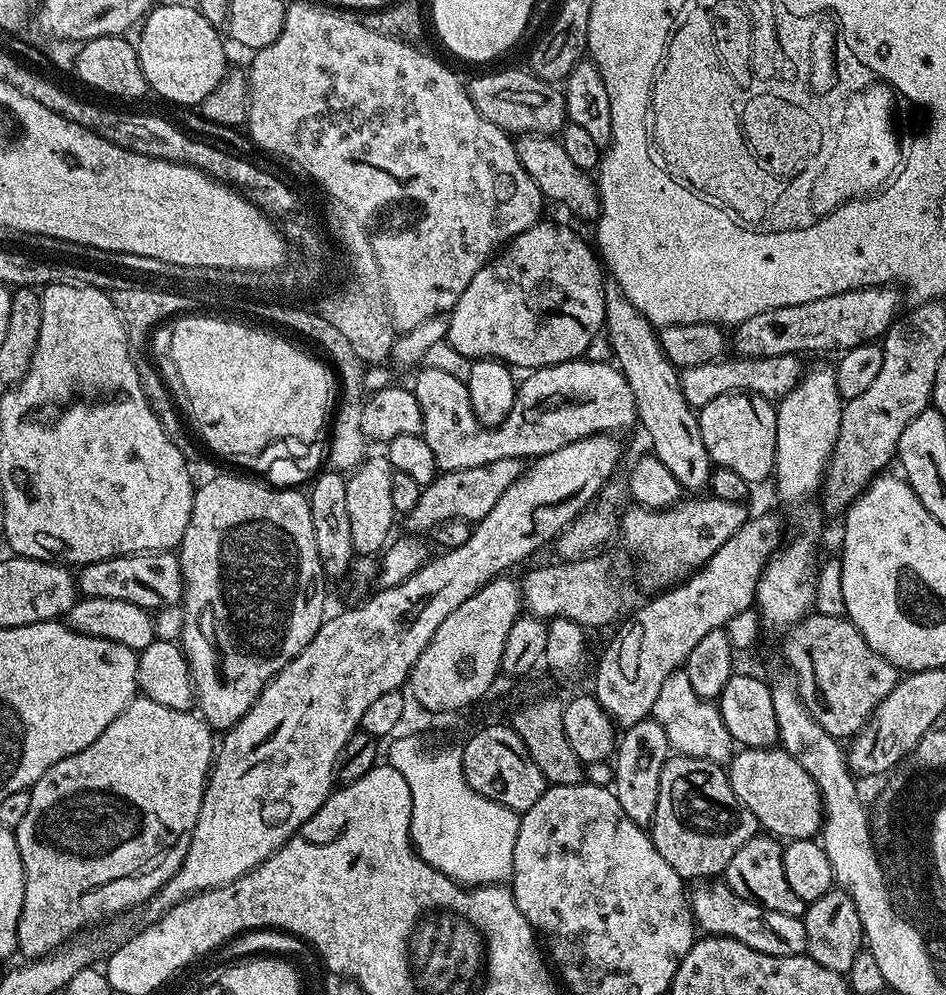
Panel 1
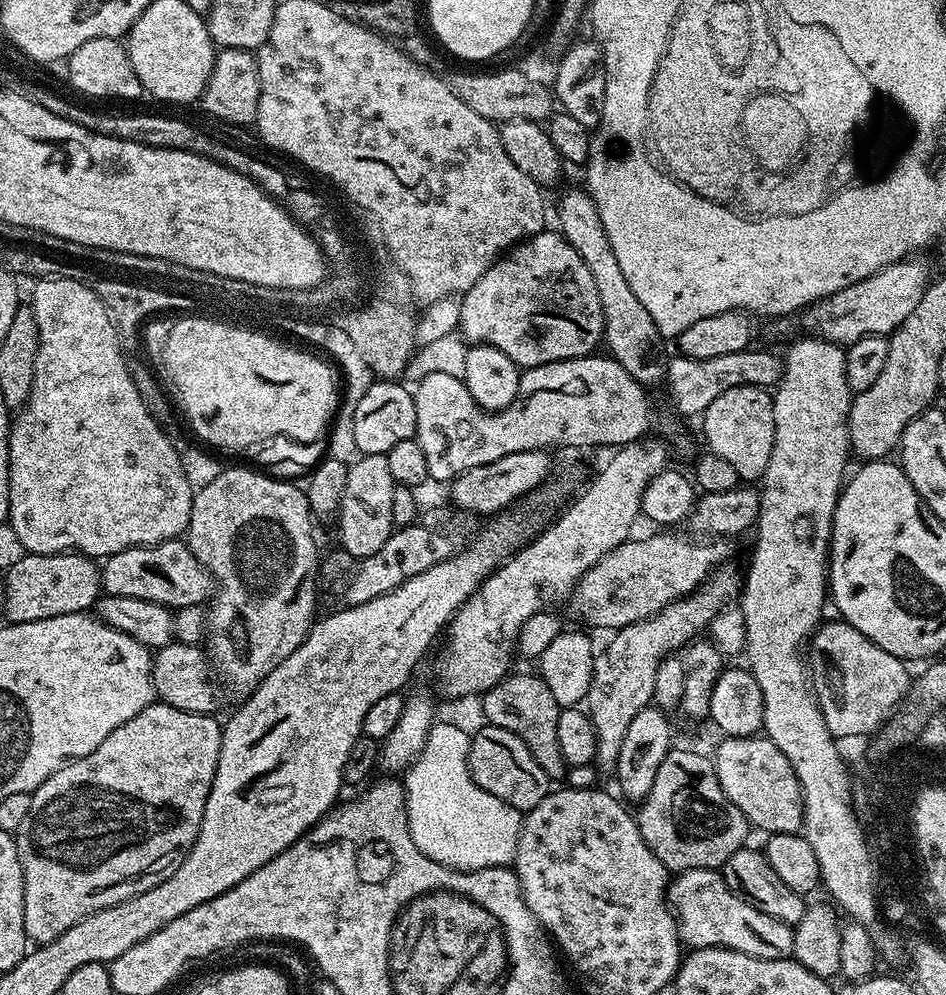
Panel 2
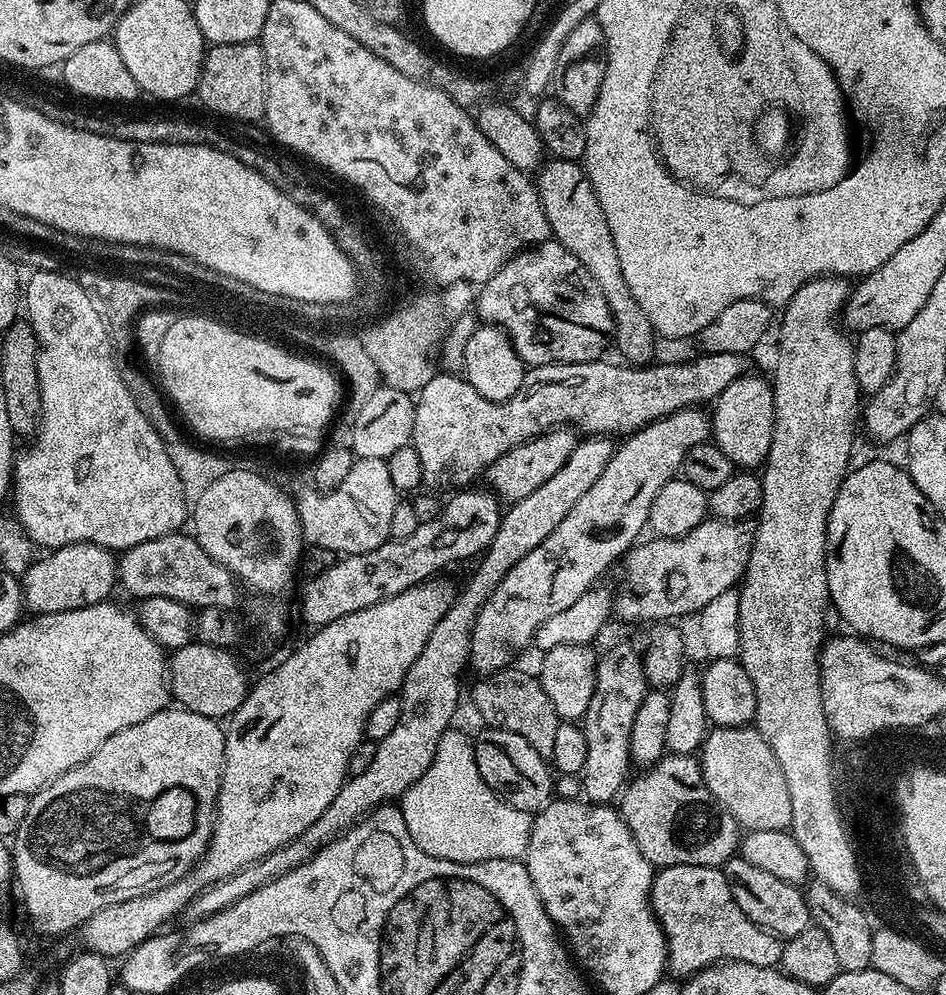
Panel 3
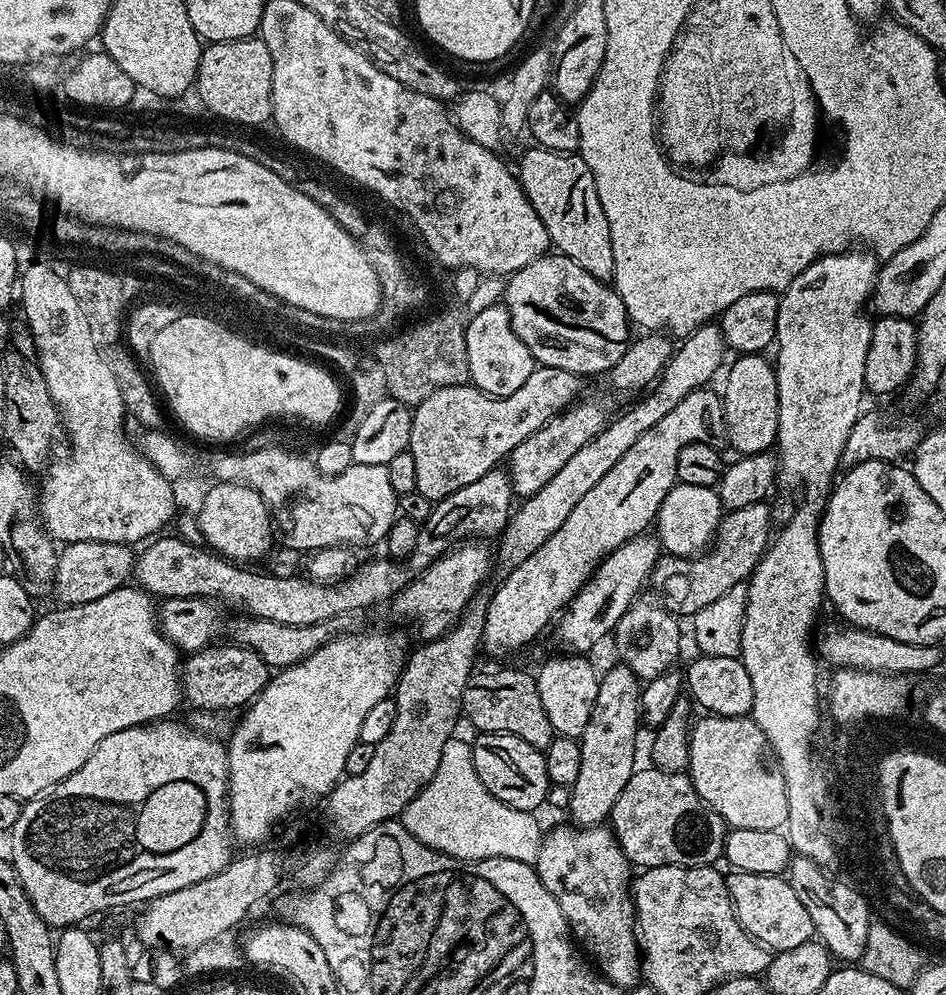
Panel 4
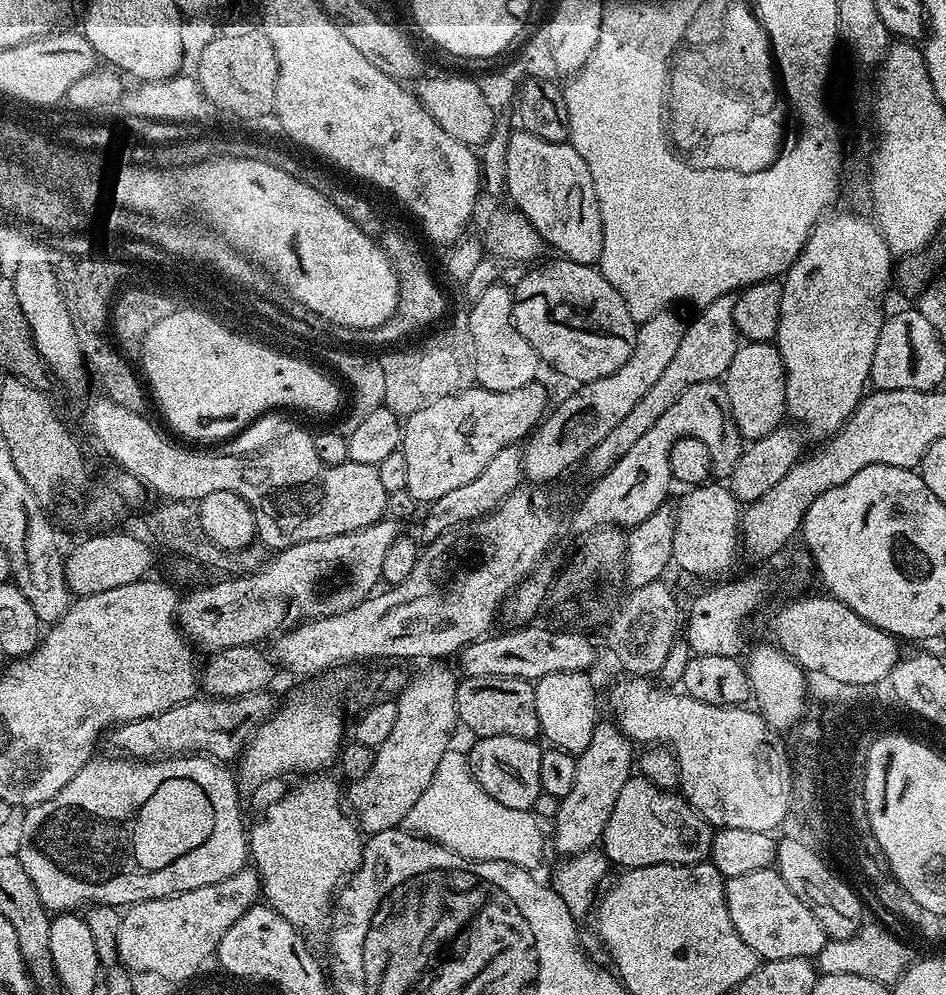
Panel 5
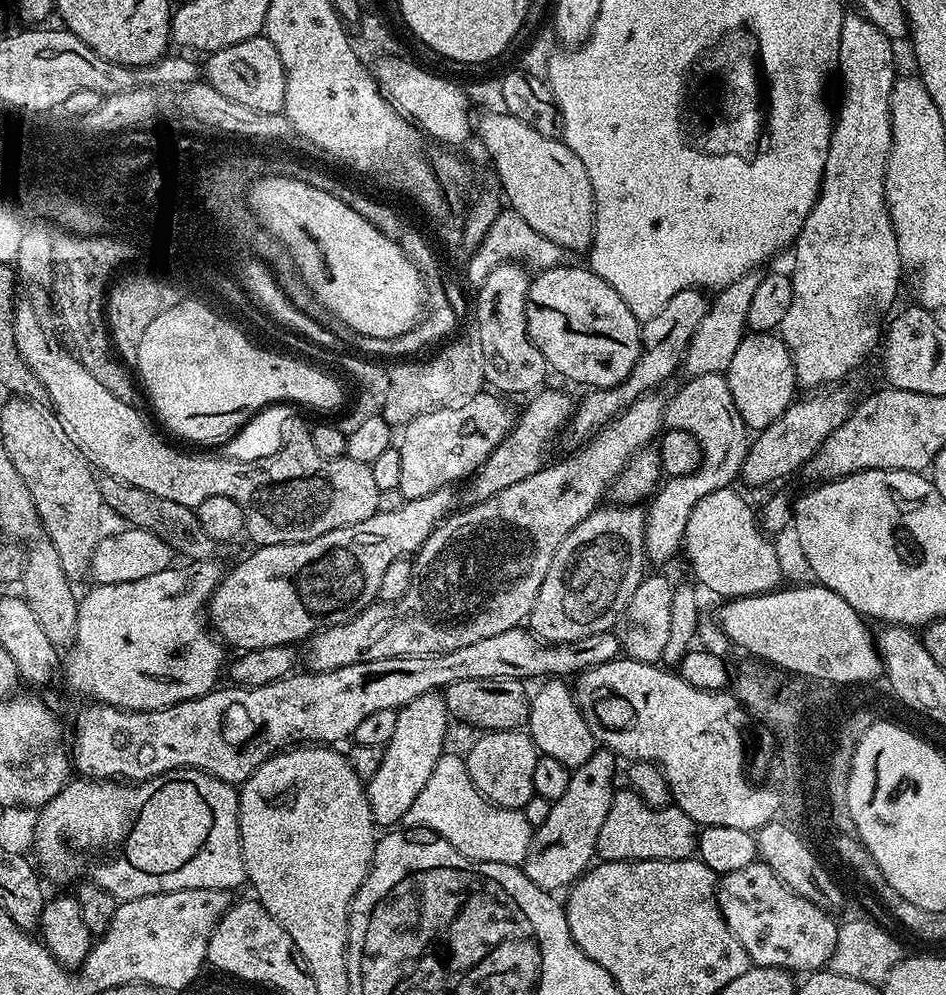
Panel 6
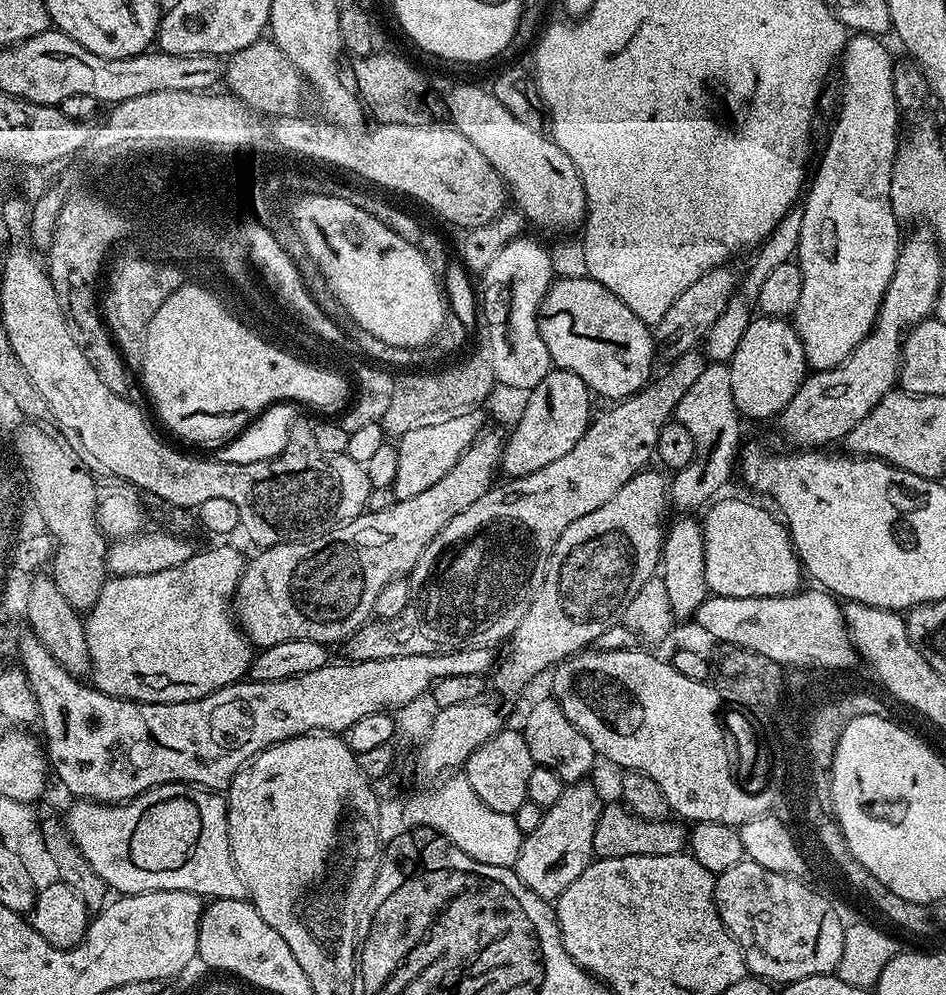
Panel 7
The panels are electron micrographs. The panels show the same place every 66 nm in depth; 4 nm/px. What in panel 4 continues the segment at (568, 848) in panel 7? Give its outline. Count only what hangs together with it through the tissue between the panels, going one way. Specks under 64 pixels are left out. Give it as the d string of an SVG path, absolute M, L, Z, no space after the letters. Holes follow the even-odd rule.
M622 662L599 677L598 696L590 711L586 728L578 737L582 750L582 762L578 778L572 783L572 797L567 815L580 826L600 826L611 817L614 802L622 794L622 786L630 782L638 767L636 761L636 727L641 727L641 681Z

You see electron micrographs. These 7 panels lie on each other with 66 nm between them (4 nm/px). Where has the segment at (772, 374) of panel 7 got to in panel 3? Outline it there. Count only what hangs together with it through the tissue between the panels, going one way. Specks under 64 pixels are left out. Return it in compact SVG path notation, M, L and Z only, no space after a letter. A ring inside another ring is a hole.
M749 374L730 382L726 390L714 402L710 412L711 435L722 454L740 470L756 470L768 459L770 442L774 438L774 394L772 385L755 374Z

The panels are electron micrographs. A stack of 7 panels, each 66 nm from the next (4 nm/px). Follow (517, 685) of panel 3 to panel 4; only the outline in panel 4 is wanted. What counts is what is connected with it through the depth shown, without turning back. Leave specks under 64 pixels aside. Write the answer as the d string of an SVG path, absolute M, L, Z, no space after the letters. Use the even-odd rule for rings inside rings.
M500 668L497 672L477 671L473 674L464 691L462 712L466 720L476 727L477 733L510 734L541 750L550 746L554 735L550 718L538 694L535 675L523 672L520 668Z

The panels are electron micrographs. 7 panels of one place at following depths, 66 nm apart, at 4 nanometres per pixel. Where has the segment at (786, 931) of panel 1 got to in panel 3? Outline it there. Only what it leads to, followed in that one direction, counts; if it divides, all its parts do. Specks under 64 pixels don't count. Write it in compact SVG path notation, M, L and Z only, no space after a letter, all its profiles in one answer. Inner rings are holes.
M683 864L659 869L652 877L652 908L668 940L668 972L673 977L687 978L726 960L767 968L780 963L785 941L742 914L720 868Z

